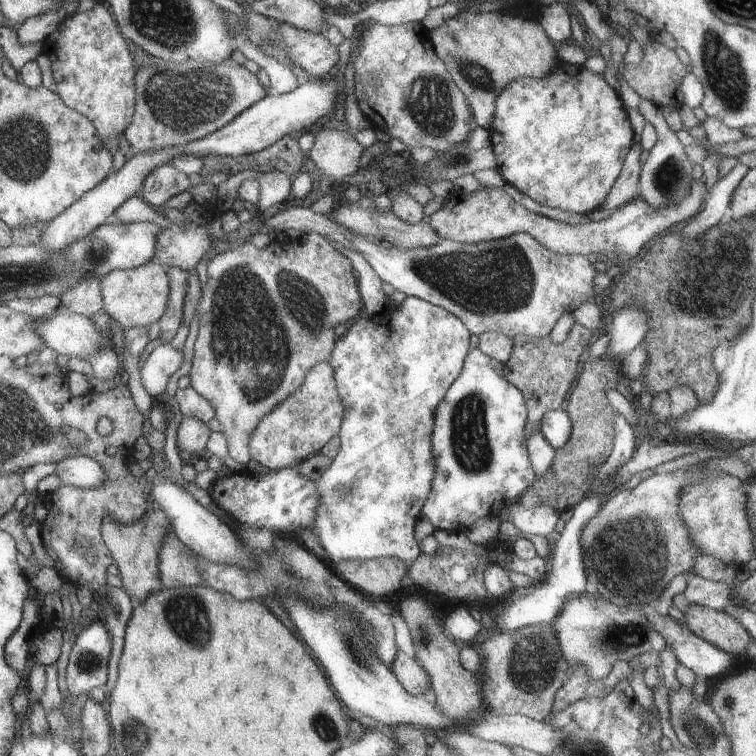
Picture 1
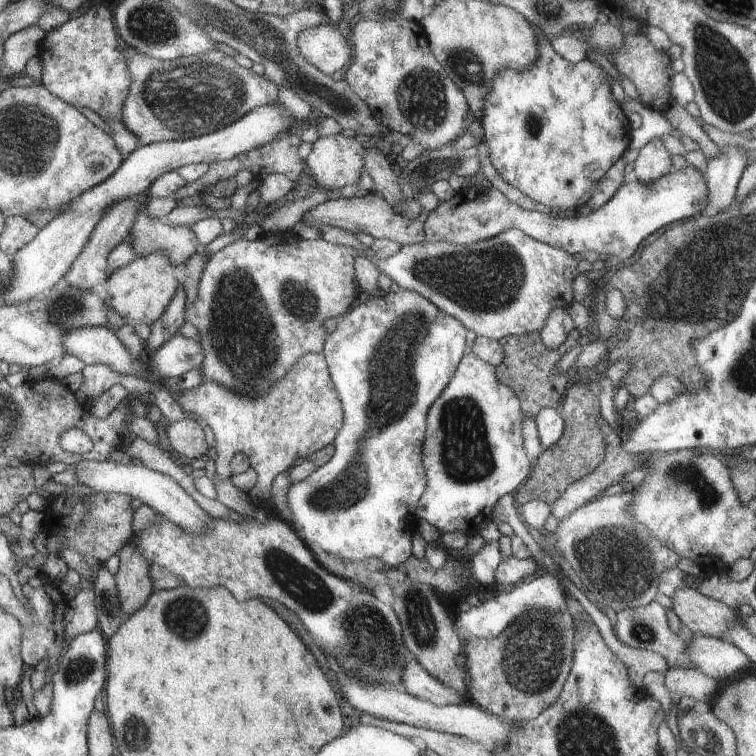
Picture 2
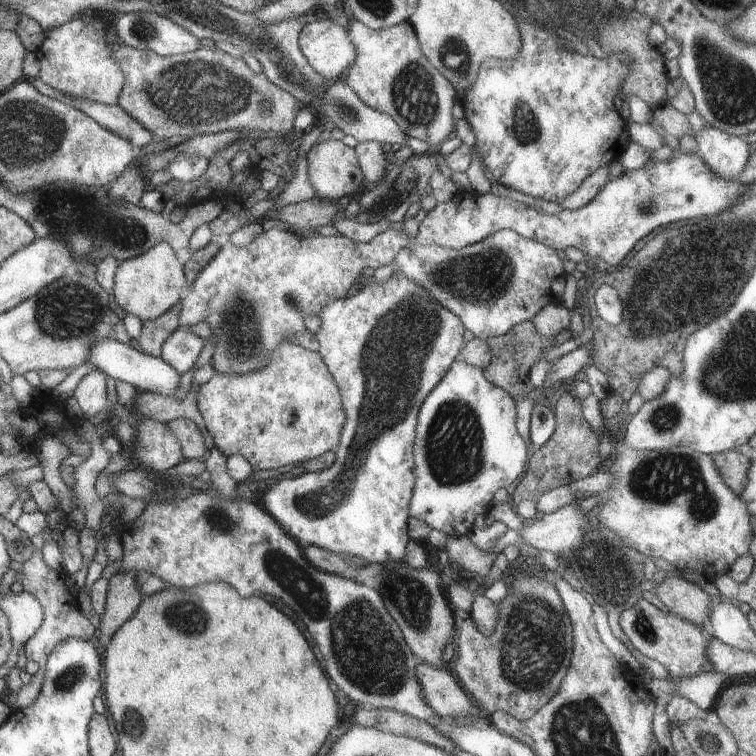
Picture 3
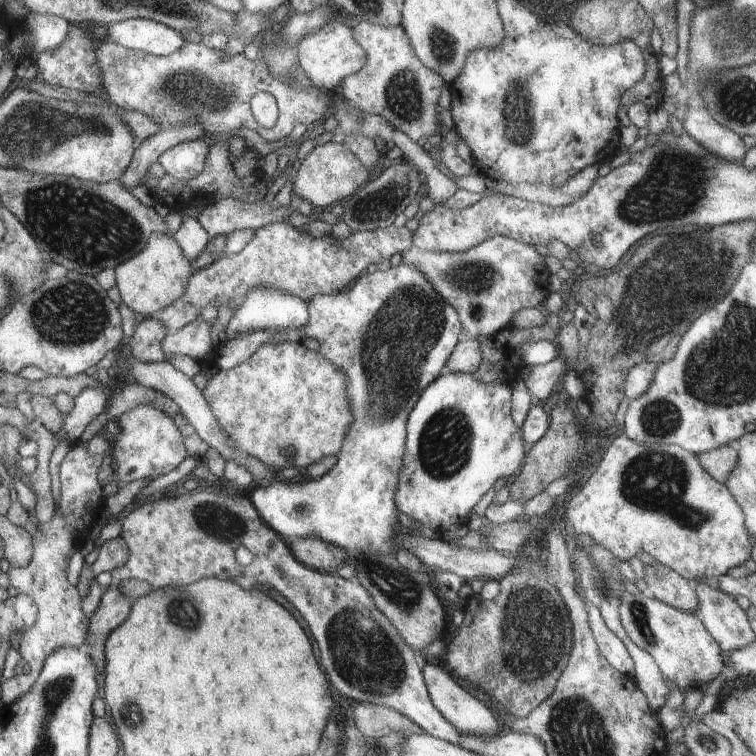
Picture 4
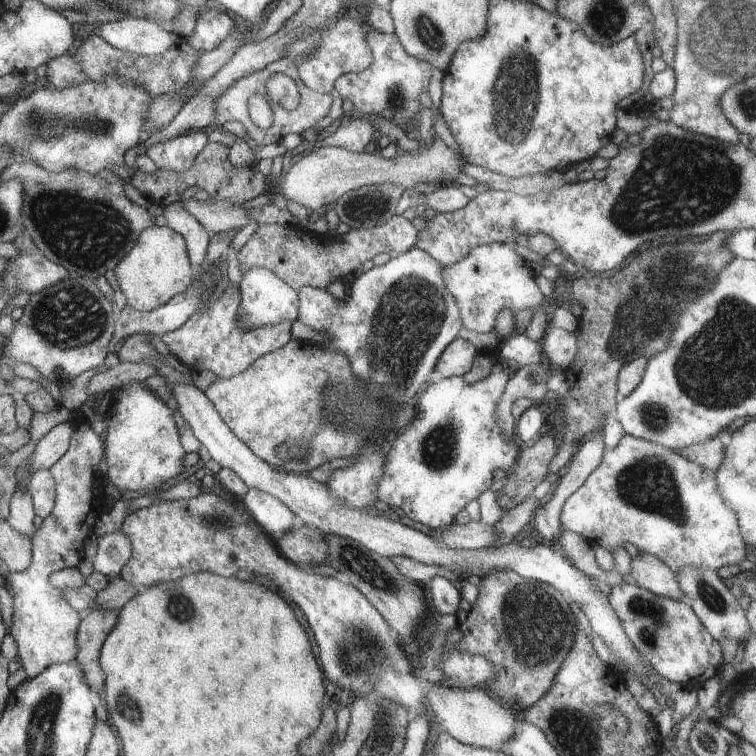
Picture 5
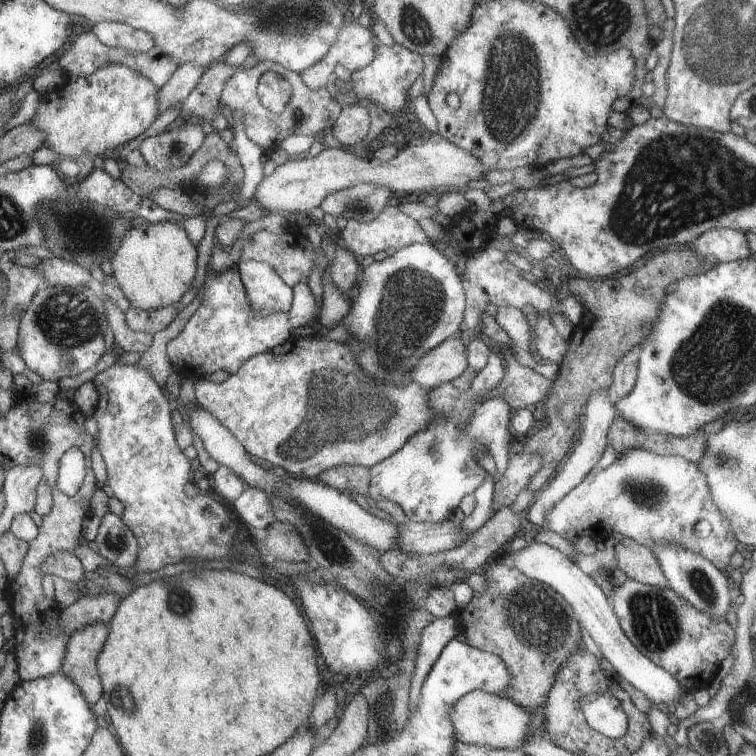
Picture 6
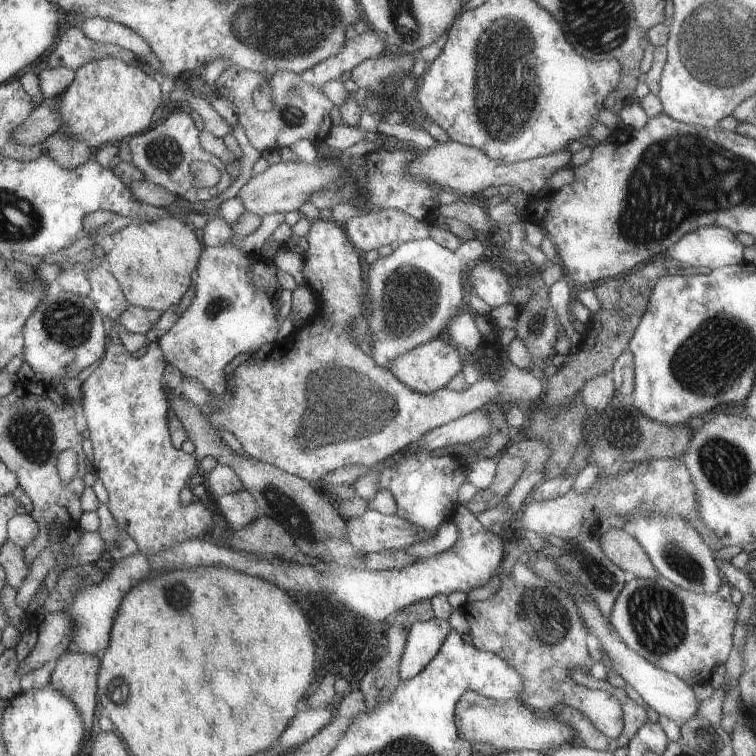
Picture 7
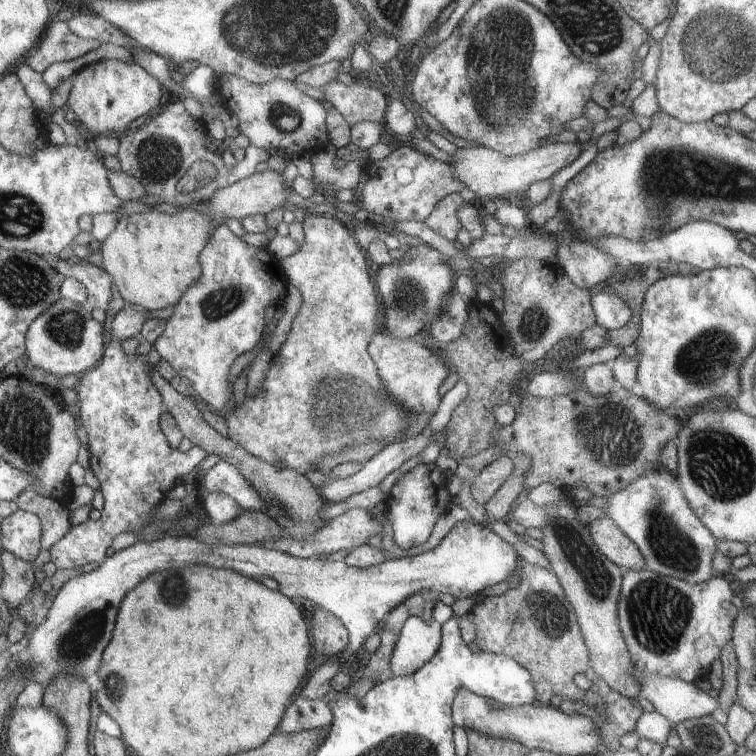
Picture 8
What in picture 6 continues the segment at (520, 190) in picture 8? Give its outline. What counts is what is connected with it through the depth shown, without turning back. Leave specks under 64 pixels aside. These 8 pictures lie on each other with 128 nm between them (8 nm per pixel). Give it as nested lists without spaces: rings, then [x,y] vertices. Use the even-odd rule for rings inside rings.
[[[428,134],[423,143],[400,150],[393,160],[387,162],[379,162],[371,155],[361,158],[338,148],[322,150],[315,158],[292,159],[277,166],[270,176],[265,176],[254,192],[253,200],[266,213],[304,214],[320,207],[330,194],[340,191],[340,188],[369,183],[406,194],[415,191],[424,194],[443,190],[463,191],[470,182],[482,179],[487,172],[485,164],[476,155],[439,134]]]

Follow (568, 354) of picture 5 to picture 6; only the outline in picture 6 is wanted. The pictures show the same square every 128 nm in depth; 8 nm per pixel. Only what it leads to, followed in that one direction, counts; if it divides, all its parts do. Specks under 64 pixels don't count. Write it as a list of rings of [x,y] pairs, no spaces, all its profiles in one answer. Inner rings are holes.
[[[540,311],[533,329],[533,350],[537,357],[550,364],[560,365],[569,353],[569,342],[553,326],[551,314]]]

